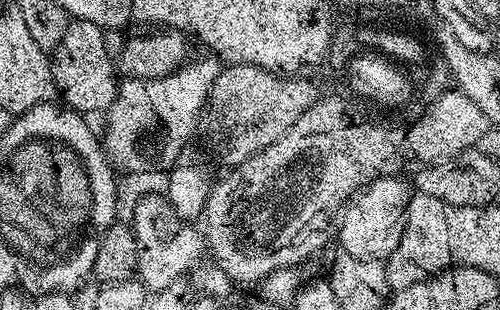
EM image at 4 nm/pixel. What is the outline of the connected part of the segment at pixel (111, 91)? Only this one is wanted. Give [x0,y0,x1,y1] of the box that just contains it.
[52,19,120,113]

